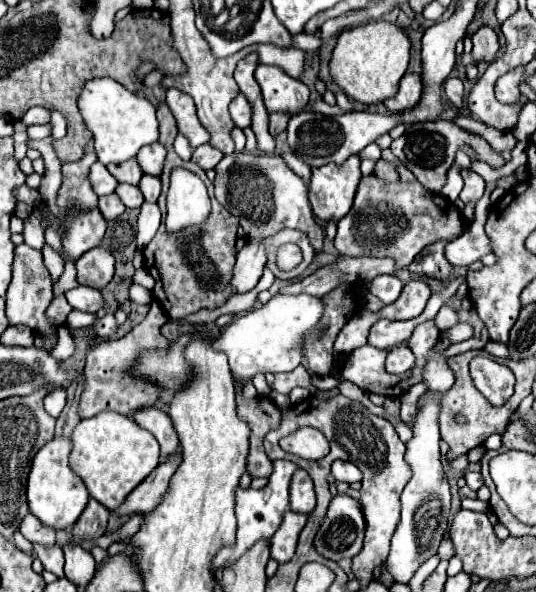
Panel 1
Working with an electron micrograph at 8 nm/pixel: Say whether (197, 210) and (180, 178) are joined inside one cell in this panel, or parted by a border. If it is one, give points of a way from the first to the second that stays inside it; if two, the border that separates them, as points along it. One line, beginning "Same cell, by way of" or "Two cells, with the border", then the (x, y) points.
Same cell, by way of (186, 194)

